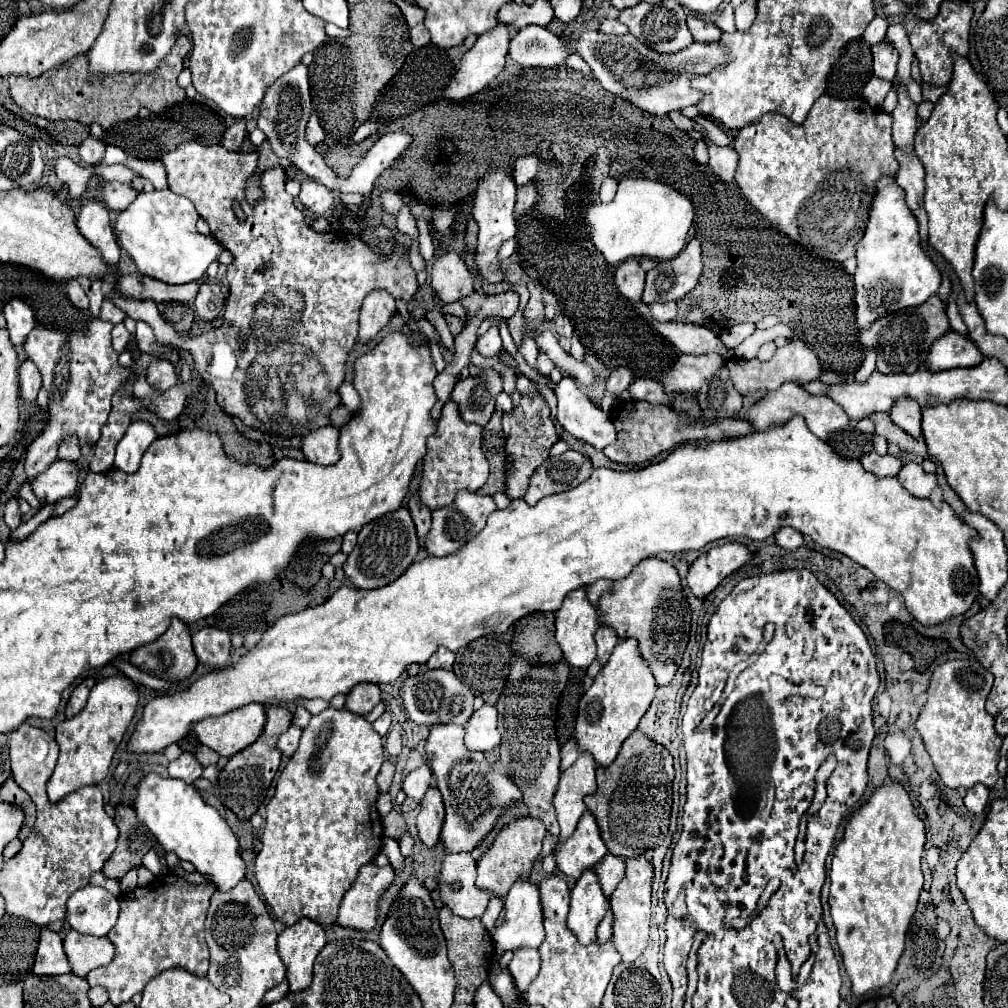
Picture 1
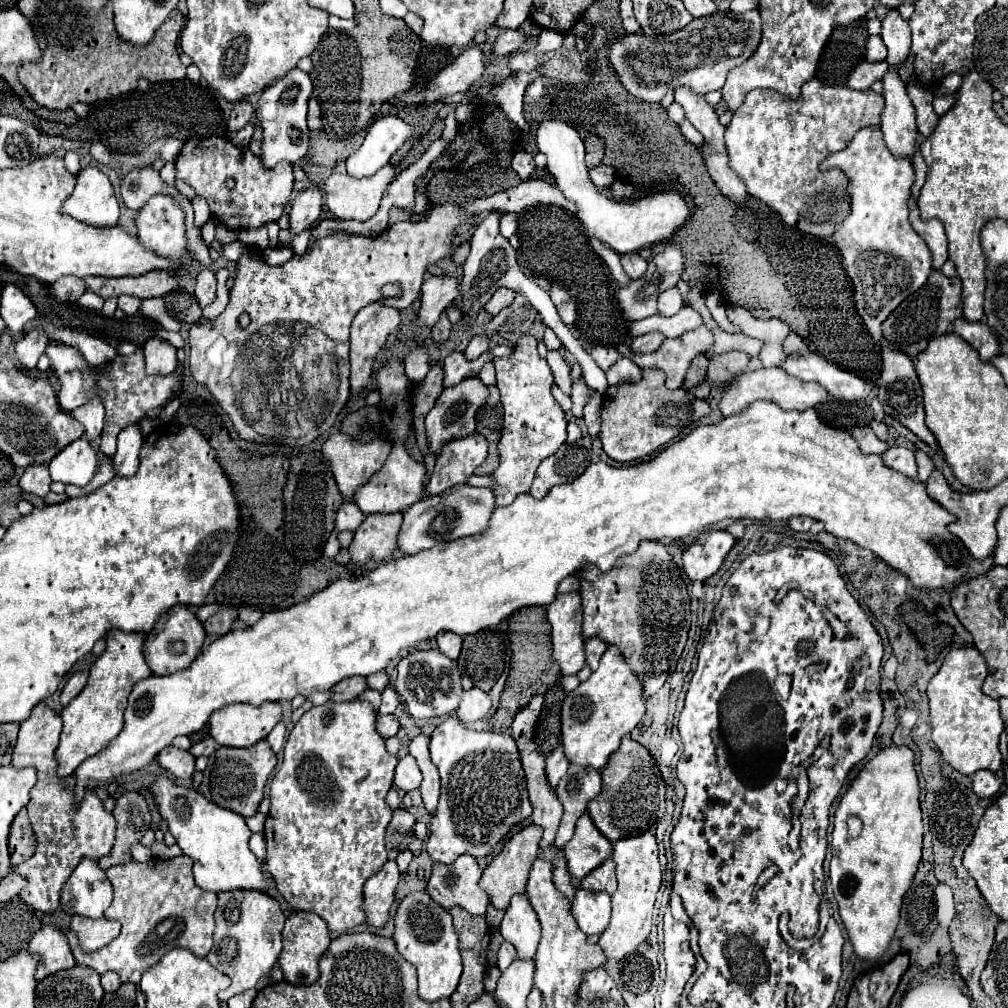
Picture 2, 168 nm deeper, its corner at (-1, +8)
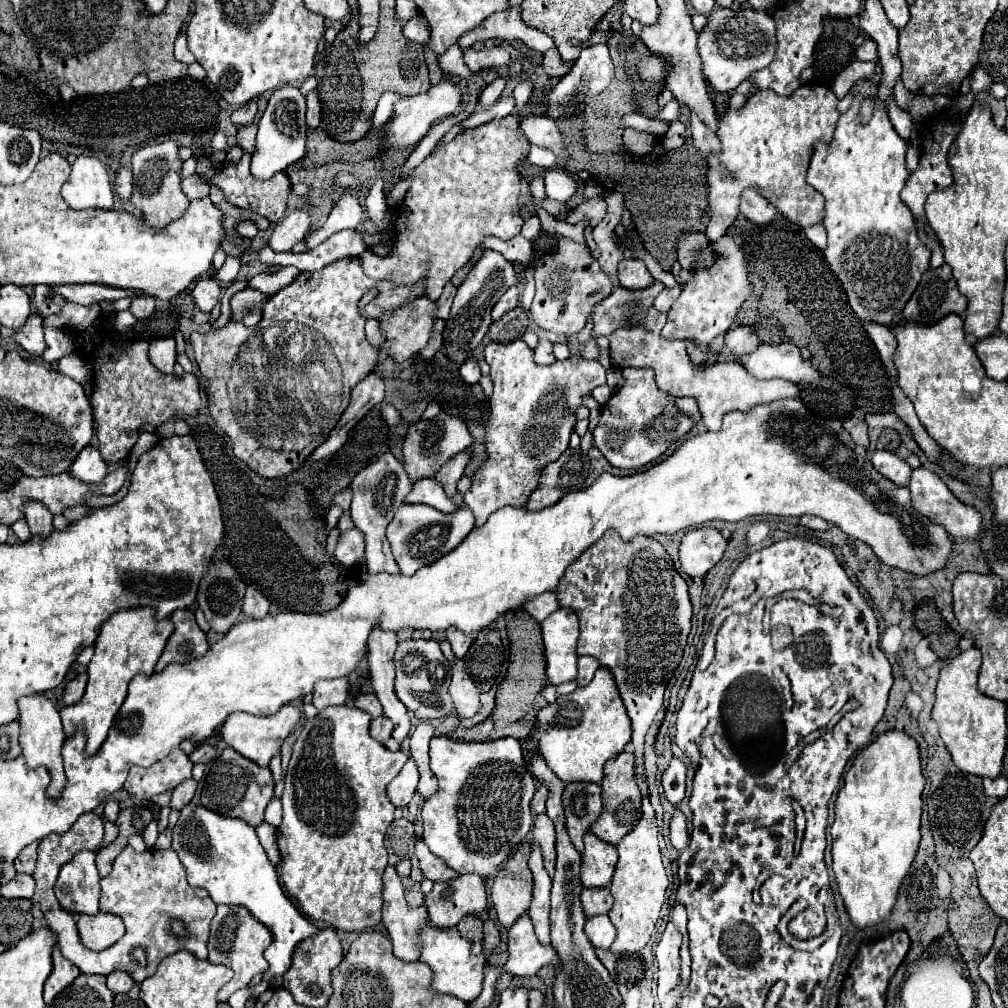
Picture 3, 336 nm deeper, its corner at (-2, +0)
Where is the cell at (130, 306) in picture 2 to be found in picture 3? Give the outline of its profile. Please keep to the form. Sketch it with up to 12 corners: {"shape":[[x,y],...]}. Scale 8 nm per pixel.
{"shape":[[140,295],[132,301],[130,311],[138,319],[154,313],[154,297]]}

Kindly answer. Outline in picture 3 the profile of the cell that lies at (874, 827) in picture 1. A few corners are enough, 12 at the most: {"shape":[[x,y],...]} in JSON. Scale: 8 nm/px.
{"shape":[[916,739],[864,747],[836,797],[852,923],[888,919],[918,843]]}

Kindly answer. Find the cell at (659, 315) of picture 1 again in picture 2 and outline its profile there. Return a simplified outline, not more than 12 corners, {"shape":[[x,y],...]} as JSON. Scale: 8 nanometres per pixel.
{"shape":[[677,287],[659,295],[657,309],[663,317],[683,307]]}

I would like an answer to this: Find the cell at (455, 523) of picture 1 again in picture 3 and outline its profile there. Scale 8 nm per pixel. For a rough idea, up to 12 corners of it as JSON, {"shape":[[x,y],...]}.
{"shape":[[402,503],[386,527],[402,575],[450,553],[474,529],[466,505]]}

